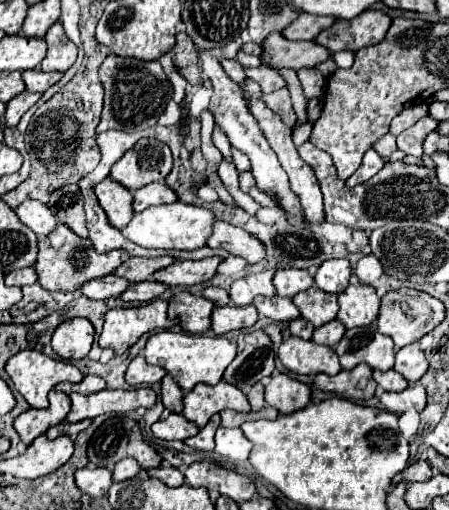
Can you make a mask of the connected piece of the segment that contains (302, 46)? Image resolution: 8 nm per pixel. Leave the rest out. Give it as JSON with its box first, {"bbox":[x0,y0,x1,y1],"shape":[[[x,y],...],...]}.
{"bbox":[262,33,330,69],"shape":[[[270,33],[262,47],[262,63],[272,69],[302,69],[316,67],[330,57],[328,49],[314,45],[312,41],[286,41],[280,33]]]}

